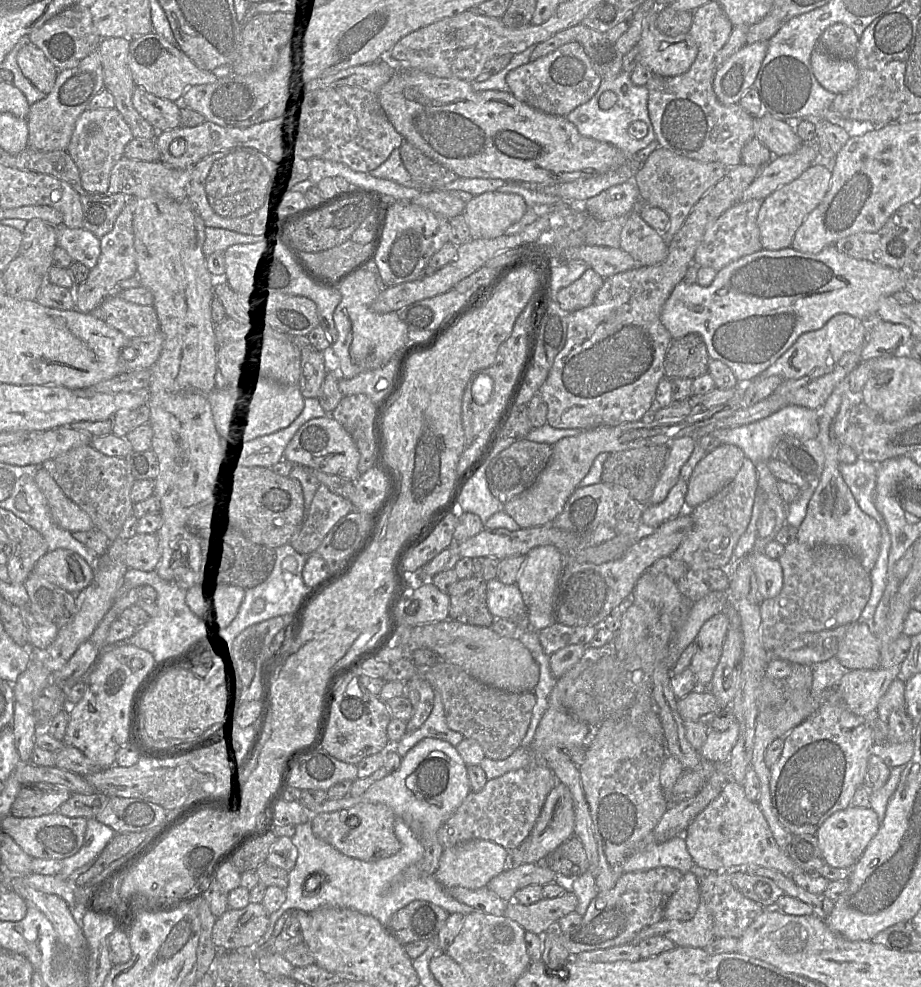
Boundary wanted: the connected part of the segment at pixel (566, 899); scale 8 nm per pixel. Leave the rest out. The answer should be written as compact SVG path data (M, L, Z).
M567 887L567 890L558 897L542 898L530 905L510 901L503 916L517 922L524 930L542 936L555 928L560 918L575 911L577 904L576 895Z

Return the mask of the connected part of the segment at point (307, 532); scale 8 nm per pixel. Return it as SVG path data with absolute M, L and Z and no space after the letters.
M320 484L307 515L304 518L301 529L289 543L300 554L309 556L310 554L315 553L325 536L334 527L334 525L353 510L353 504L349 499L332 493L327 486Z

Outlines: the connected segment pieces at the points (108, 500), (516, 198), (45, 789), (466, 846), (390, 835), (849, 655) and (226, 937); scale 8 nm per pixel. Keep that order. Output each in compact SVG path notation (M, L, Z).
M85 445L46 460L41 466L49 472L64 494L90 516L94 527L101 530L109 541L119 537L123 524L132 514L133 508L130 492L135 479L125 457L107 456L93 446Z
M493 191L473 197L467 202L463 215L473 239L493 239L510 232L526 212L527 204L520 195Z
M51 783L20 784L11 805L11 814L21 819L31 819L57 812L73 794L68 788Z
M471 840L443 850L433 876L445 889L463 887L479 889L508 867L510 852L501 845L488 840Z
M359 803L335 812L322 812L313 817L314 835L342 854L363 861L374 861L396 854L401 847L394 833L396 815L382 803Z
M866 621L848 625L835 657L847 670L875 669L880 662L880 642Z
M262 903L227 909L215 921L212 942L219 951L251 949L266 932L269 915Z

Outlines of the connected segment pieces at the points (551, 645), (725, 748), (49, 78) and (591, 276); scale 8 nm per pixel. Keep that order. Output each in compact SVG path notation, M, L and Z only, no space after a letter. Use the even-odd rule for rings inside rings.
M558 622L538 631L539 641L547 655L573 644L589 646L596 626L568 626Z
M734 720L725 731L709 729L707 739L698 750L700 756L713 763L728 762L739 737L739 724Z
M32 43L22 47L17 55L23 75L46 95L53 89L59 70Z
M588 268L579 279L560 289L556 300L562 309L570 313L585 308L592 304L603 282L604 279L596 271Z

